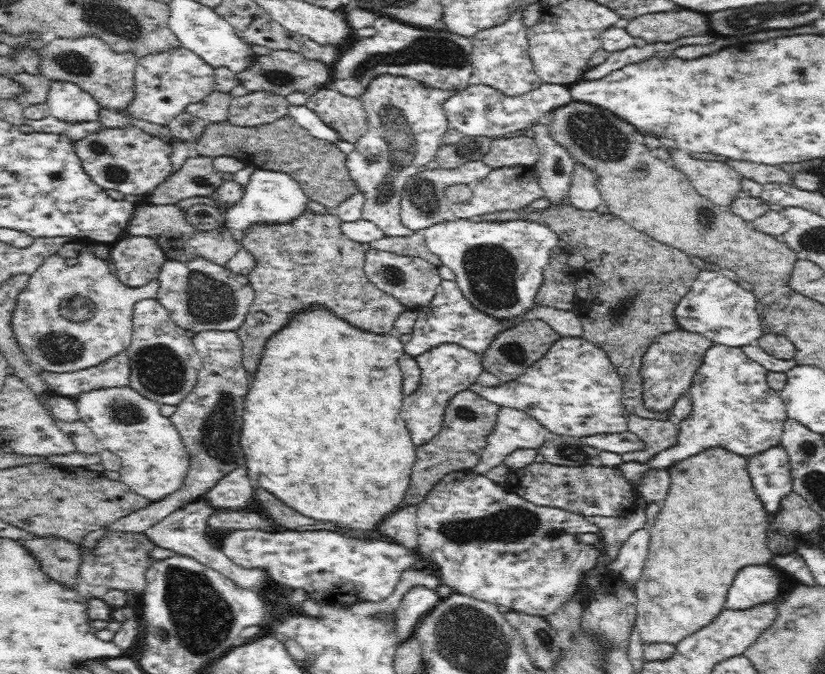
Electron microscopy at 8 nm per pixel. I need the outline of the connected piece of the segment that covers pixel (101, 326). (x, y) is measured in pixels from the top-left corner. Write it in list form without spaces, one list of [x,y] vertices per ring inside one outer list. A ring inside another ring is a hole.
[[[84,243],[78,264],[66,266],[65,258],[50,255],[38,271],[28,277],[27,285],[17,296],[11,315],[16,344],[38,370],[49,373],[76,372],[98,366],[125,351],[132,342],[133,308],[144,298],[157,298],[158,279],[142,286],[126,286],[110,272],[110,259],[95,255],[98,243]],[[86,298],[92,302],[96,316],[88,322],[70,322],[62,316],[60,302]]]

